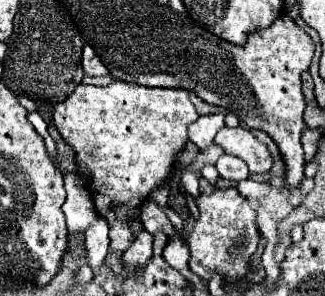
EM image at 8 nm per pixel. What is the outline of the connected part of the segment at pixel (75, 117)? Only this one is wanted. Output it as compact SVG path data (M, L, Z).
M114 81L106 87L80 83L66 101L56 105L54 125L76 151L80 173L90 177L96 211L110 225L112 251L126 251L134 243L134 235L124 221L134 211L126 209L138 209L150 197L150 191L166 181L176 153L188 141L188 125L198 117L186 89L150 89L126 81Z

